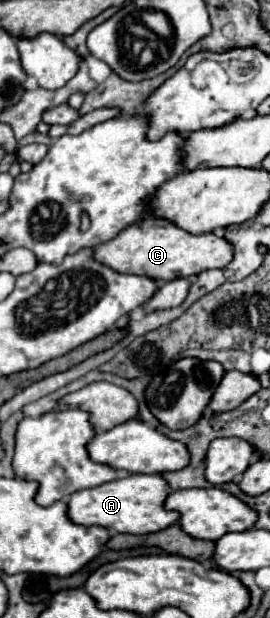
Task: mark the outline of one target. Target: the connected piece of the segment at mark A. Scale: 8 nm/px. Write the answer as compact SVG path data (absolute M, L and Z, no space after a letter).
M130 474L96 488L78 490L70 496L68 518L80 526L102 526L122 534L150 534L178 522L178 512L164 510L168 484L160 474Z

